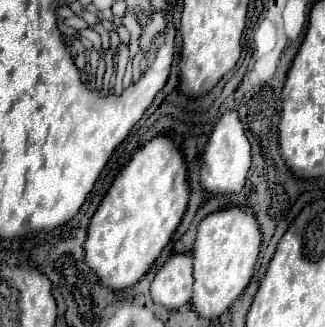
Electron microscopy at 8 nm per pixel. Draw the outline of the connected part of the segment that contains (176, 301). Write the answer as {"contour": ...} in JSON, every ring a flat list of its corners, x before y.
{"contour":[[171,254,151,282,151,298,167,310,177,310,191,300,193,260,189,254]]}

